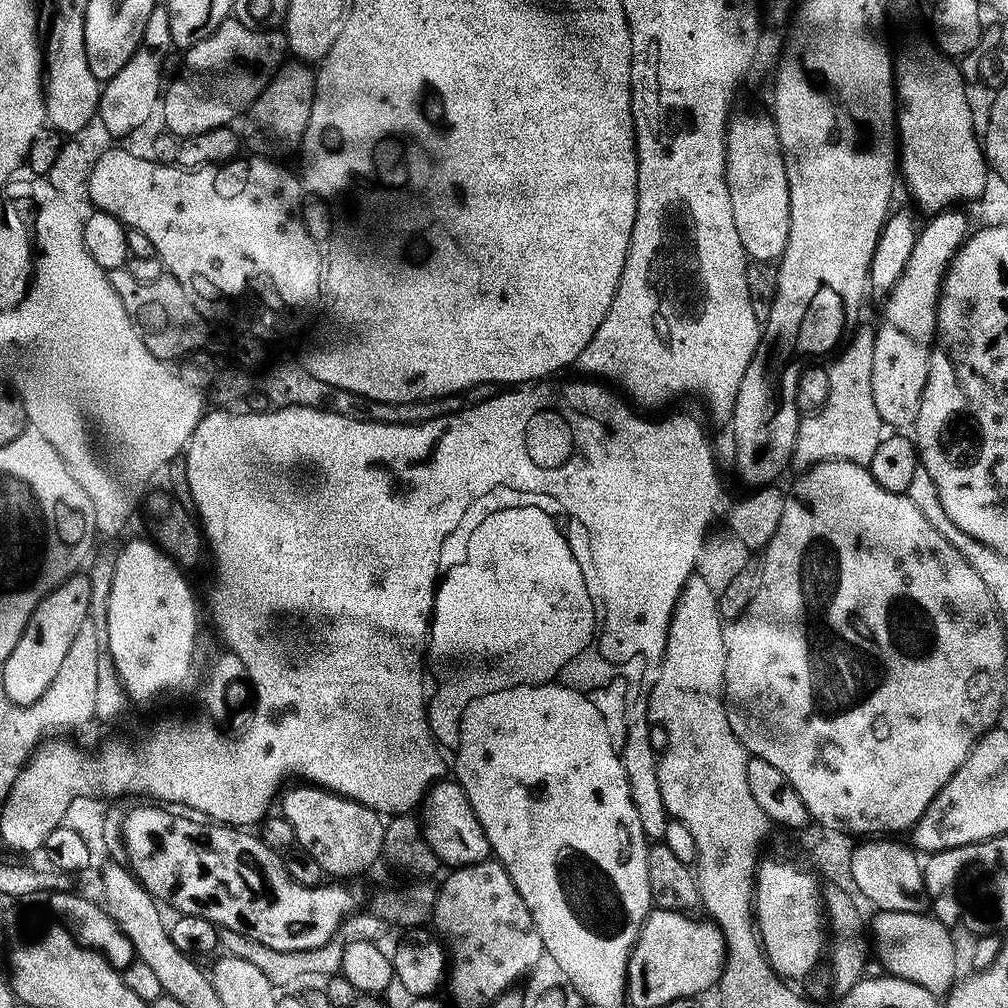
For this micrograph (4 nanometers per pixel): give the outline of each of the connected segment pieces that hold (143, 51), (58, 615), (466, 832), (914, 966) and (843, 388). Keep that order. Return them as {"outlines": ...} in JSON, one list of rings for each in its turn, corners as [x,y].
{"outlines":[[[[157,6],[154,14],[150,14],[150,22],[146,22],[146,34],[134,58],[130,58],[130,62],[118,70],[116,77],[103,85],[100,93],[98,120],[104,123],[110,135],[132,136],[151,122],[155,112],[157,115],[162,104],[160,75],[164,72],[164,63],[171,52],[174,52],[174,45],[170,34],[170,14],[167,7]]],[[[84,574],[71,576],[39,604],[18,646],[14,646],[14,654],[10,654],[2,666],[2,682],[10,702],[29,708],[38,702],[38,698],[42,698],[42,694],[46,694],[46,690],[50,690],[50,686],[54,686],[54,678],[58,678],[58,673],[70,655],[70,646],[74,646],[78,634],[82,634],[82,626],[90,623],[91,614],[92,581]]],[[[441,782],[424,797],[422,823],[426,842],[438,854],[441,865],[449,869],[469,868],[485,863],[493,855],[492,846],[487,840],[486,830],[475,814],[470,798],[456,782]]],[[[919,911],[875,913],[870,924],[874,937],[874,952],[880,955],[884,963],[883,971],[899,980],[914,982],[937,998],[944,998],[951,993],[958,983],[956,976],[956,944],[944,924],[931,920],[928,916],[919,916]]],[[[872,328],[862,329],[854,338],[848,352],[838,362],[838,374],[832,379],[831,398],[829,405],[821,413],[820,418],[806,418],[801,421],[799,434],[796,438],[796,449],[793,459],[800,466],[813,468],[818,464],[845,460],[861,466],[871,465],[878,446],[884,439],[884,423],[878,414],[877,404],[873,396],[874,350],[876,349],[876,333]]]]}

